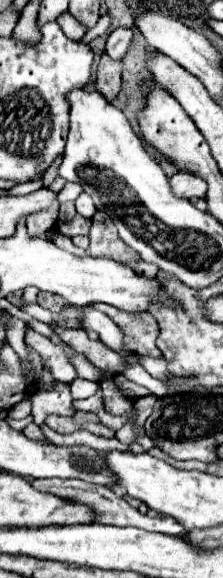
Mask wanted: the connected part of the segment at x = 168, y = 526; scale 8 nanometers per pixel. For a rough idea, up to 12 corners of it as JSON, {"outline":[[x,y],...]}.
{"outline":[[32,480],[36,490],[96,510],[102,524],[182,534],[168,516],[148,516],[106,486]]}

